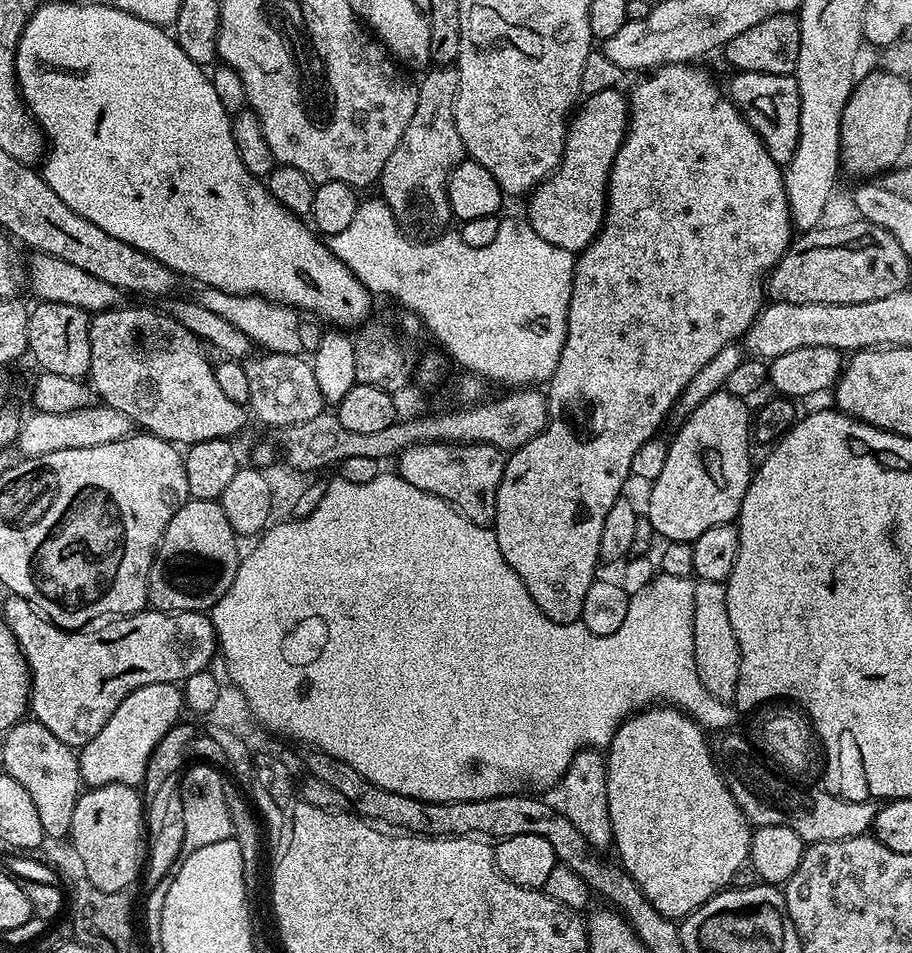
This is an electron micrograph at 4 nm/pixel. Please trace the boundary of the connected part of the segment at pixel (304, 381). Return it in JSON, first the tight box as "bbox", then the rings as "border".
{"bbox":[243,352,326,430],"border":[[[267,352],[253,354],[243,361],[246,379],[250,385],[247,407],[251,415],[264,424],[273,424],[276,430],[292,427],[315,418],[326,405],[318,381],[314,379],[311,363],[303,355]]]}

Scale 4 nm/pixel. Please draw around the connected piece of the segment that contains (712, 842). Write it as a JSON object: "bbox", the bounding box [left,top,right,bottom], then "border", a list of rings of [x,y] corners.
{"bbox":[606,706,754,918],"border":[[[649,706],[631,716],[617,728],[612,743],[606,749],[608,758],[608,805],[610,806],[610,822],[612,823],[612,838],[614,852],[617,852],[619,863],[624,871],[630,873],[634,882],[642,890],[642,894],[658,910],[658,914],[683,918],[692,913],[695,908],[702,907],[711,896],[717,896],[725,891],[735,881],[745,865],[748,864],[748,851],[754,831],[753,825],[742,814],[738,802],[730,794],[726,786],[721,769],[718,767],[717,757],[714,755],[709,737],[705,729],[697,724],[693,717],[686,712],[681,712],[675,706]]]}

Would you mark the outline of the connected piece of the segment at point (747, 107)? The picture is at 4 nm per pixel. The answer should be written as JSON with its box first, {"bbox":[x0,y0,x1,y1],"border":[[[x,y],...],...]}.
{"bbox":[726,72,800,166],"border":[[[736,72],[733,77],[733,80],[726,84],[728,95],[735,102],[740,113],[748,120],[749,126],[762,138],[770,158],[774,158],[776,164],[787,166],[794,158],[795,148],[800,138],[800,95],[795,75],[779,76],[765,72]]]}

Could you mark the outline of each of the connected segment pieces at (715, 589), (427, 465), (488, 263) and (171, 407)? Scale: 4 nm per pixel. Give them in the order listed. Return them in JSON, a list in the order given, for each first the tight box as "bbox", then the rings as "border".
[{"bbox":[694,579,740,702],"border":[[[697,579],[694,583],[694,666],[698,666],[698,678],[702,678],[702,686],[714,694],[714,698],[725,702],[735,701],[738,690],[738,670],[740,669],[740,651],[738,650],[738,638],[734,638],[734,626],[730,626],[730,610],[726,610],[726,590],[725,581],[710,582],[709,580]]]},{"bbox":[398,443,505,526],"border":[[[418,443],[399,454],[398,474],[410,486],[452,505],[467,520],[492,526],[496,522],[496,499],[505,459],[503,451],[484,443]]]},{"bbox":[326,198,576,386],"border":[[[382,198],[375,199],[361,199],[358,210],[354,210],[354,218],[350,221],[350,226],[346,226],[346,230],[342,230],[342,234],[334,234],[327,237],[326,240],[328,249],[368,287],[368,291],[373,294],[385,292],[386,295],[393,296],[396,299],[393,301],[415,312],[420,317],[423,327],[427,331],[429,328],[440,339],[441,346],[445,348],[443,351],[449,357],[452,355],[464,367],[464,370],[483,376],[485,381],[497,380],[500,384],[510,384],[508,386],[540,386],[551,380],[554,370],[558,366],[558,358],[562,354],[562,346],[566,342],[568,307],[570,306],[572,279],[574,278],[574,266],[576,265],[573,253],[562,250],[562,246],[554,246],[550,242],[546,242],[546,238],[540,238],[535,230],[528,225],[527,219],[515,220],[514,217],[507,217],[506,215],[501,219],[498,226],[498,235],[495,236],[494,242],[490,242],[490,246],[482,246],[481,248],[466,246],[466,242],[462,242],[459,235],[456,234],[452,234],[452,236],[440,234],[435,238],[428,238],[420,242],[424,244],[415,244],[414,241],[400,236],[401,229],[398,227],[395,218],[392,217],[392,211],[387,202]]]},{"bbox":[88,306,250,446],"border":[[[125,306],[107,308],[105,312],[95,313],[95,315],[91,317],[88,326],[90,330],[90,366],[88,367],[88,376],[90,377],[90,384],[94,389],[95,395],[99,397],[105,405],[128,415],[133,425],[140,427],[141,424],[141,426],[144,427],[141,429],[143,429],[145,433],[157,436],[163,440],[170,440],[177,446],[187,446],[197,444],[198,442],[206,442],[207,440],[232,438],[235,437],[235,432],[242,431],[244,423],[250,420],[249,413],[246,411],[245,405],[233,402],[231,398],[226,398],[226,393],[218,387],[215,367],[210,362],[206,362],[206,357],[202,355],[202,346],[200,345],[200,341],[196,339],[196,336],[190,334],[190,330],[186,330],[186,326],[182,326],[176,320],[171,320],[163,311],[157,310],[157,312],[155,312],[152,308],[124,307]]]}]

